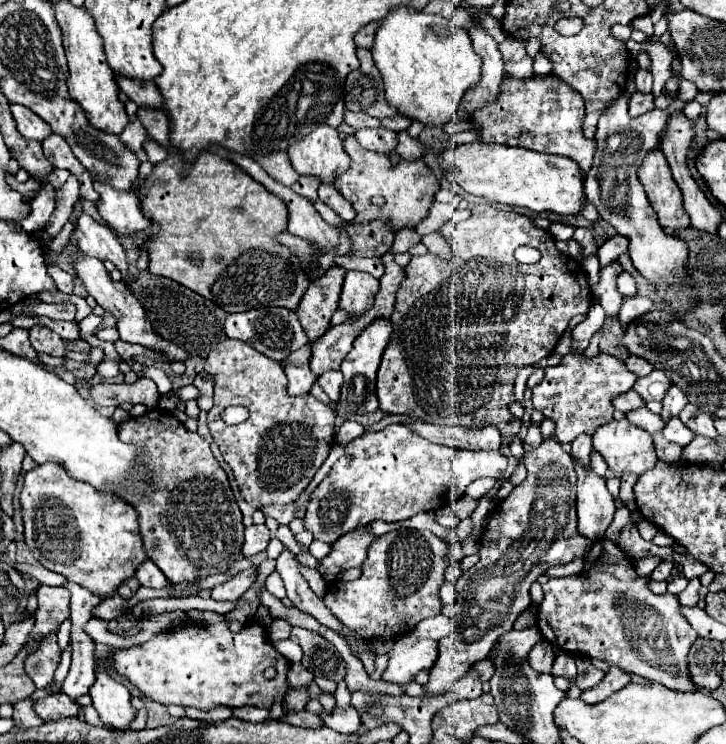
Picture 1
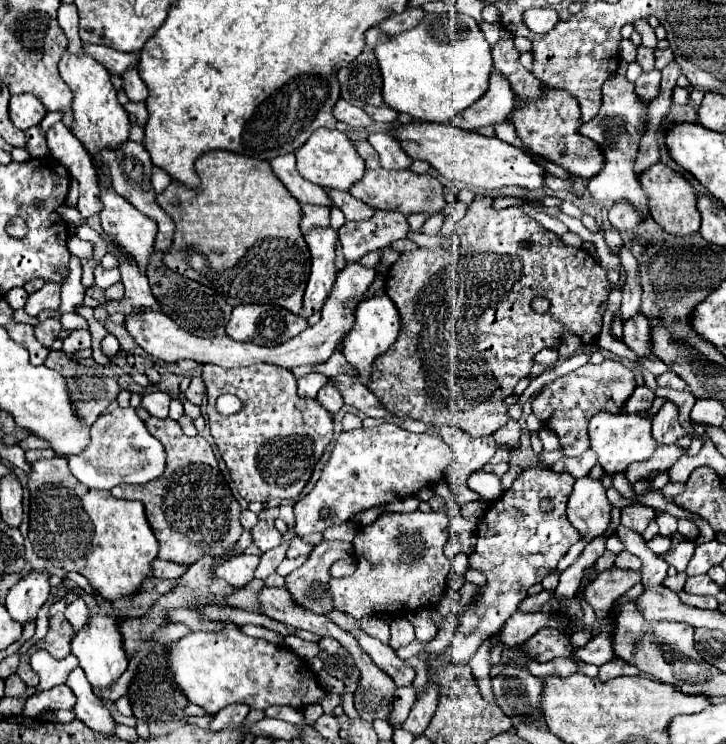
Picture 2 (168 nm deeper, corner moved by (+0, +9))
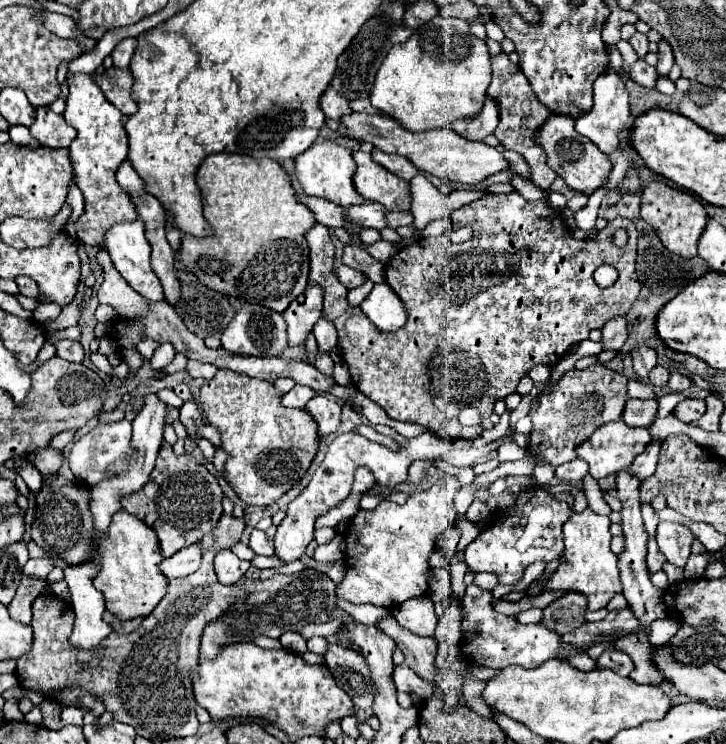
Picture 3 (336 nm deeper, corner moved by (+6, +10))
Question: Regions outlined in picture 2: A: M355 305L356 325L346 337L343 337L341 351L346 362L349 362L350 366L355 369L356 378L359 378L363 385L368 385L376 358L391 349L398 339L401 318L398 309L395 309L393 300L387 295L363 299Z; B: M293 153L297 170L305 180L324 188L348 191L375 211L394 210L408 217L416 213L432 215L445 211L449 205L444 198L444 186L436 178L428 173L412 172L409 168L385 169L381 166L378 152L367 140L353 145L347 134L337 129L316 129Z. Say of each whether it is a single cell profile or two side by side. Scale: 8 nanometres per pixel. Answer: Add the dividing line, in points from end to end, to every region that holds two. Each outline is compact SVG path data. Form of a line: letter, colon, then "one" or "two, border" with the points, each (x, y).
A: one
B: two, border (355, 145), (355, 151), (364, 163), (364, 171), (361, 177), (348, 190)

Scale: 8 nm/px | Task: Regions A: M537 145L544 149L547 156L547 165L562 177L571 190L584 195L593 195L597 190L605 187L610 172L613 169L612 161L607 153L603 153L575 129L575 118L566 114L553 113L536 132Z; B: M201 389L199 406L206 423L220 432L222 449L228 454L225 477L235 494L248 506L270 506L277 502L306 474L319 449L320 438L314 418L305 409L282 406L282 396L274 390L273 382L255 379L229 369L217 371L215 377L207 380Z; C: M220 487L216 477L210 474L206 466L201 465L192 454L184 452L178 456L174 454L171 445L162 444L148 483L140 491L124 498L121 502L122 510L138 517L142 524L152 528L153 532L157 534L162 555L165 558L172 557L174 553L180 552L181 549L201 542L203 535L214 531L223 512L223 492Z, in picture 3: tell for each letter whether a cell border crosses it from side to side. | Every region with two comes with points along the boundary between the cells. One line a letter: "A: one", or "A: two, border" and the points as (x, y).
A: one
B: one
C: one

